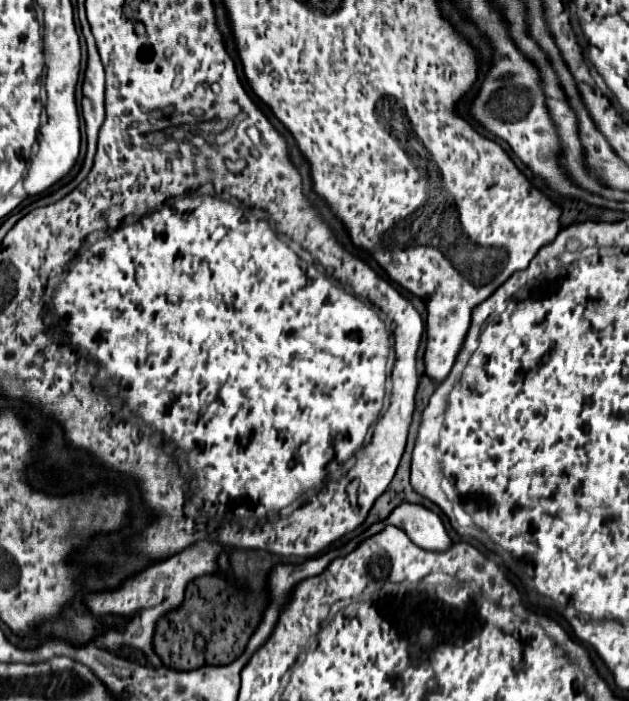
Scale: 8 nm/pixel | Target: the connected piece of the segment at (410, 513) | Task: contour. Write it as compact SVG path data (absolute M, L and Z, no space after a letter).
M403 501L391 511L389 525L397 525L415 545L429 551L445 551L451 545L439 515L425 509L423 505Z

